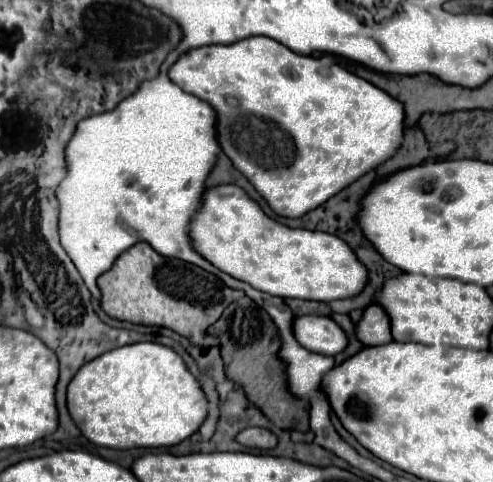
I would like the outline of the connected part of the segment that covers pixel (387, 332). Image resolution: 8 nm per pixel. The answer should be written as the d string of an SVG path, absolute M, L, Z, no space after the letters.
M369 305L355 325L355 337L363 345L385 345L393 341L387 313L379 305Z

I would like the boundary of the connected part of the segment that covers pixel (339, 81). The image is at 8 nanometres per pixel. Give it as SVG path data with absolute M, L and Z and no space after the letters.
M249 37L249 39L237 41L233 45L207 45L207 47L195 49L193 57L195 59L187 59L187 55L183 55L181 59L177 59L177 63L169 69L169 77L181 89L185 89L187 93L199 97L201 101L207 101L215 109L215 113L217 113L217 125L215 125L217 141L219 141L223 153L231 159L233 167L239 169L249 179L249 183L267 201L267 205L271 207L271 211L275 215L281 215L281 217L301 217L301 215L305 215L307 211L319 207L329 197L333 197L335 193L339 193L341 189L351 185L355 179L365 175L369 169L375 169L379 163L387 161L393 155L393 151L397 151L397 147L401 145L403 117L405 117L403 105L397 99L393 99L391 95L387 95L385 91L381 91L379 87L371 85L369 81L365 81L365 79L349 73L347 69L339 67L337 63L333 63L329 59L329 55L323 55L323 57L315 59L315 57L293 53L291 49L287 49L285 45L281 45L279 41L275 41L271 37Z

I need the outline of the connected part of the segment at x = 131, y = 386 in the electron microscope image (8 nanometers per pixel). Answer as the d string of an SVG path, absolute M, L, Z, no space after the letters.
M133 343L85 363L67 385L67 409L81 435L99 447L171 447L201 427L207 399L171 347Z

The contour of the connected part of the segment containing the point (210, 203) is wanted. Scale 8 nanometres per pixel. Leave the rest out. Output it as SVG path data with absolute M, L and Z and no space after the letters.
M217 185L207 187L201 197L201 207L191 219L189 225L189 237L193 243L193 249L213 263L219 271L225 271L227 275L249 283L251 287L265 291L269 295L287 299L309 299L309 301L335 301L353 297L359 291L363 291L367 283L367 269L357 261L355 253L349 249L345 241L341 241L335 235L321 233L321 231L307 231L307 229L289 229L273 219L269 219L261 207L247 197L247 193L237 185Z

